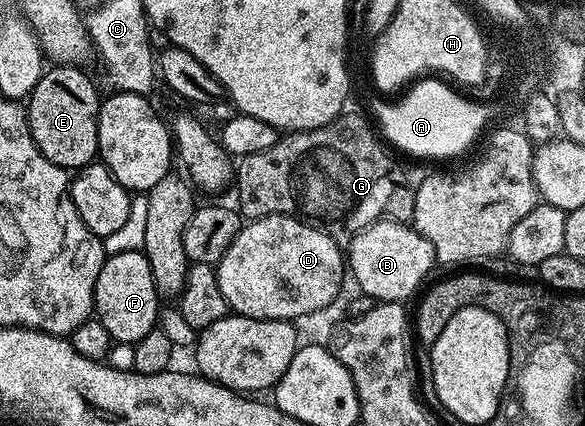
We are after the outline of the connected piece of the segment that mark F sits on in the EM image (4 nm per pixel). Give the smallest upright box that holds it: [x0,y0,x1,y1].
[94,249,161,343]

